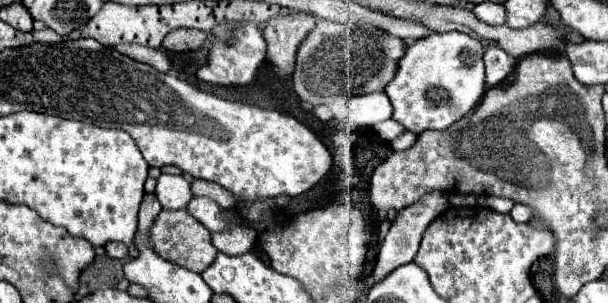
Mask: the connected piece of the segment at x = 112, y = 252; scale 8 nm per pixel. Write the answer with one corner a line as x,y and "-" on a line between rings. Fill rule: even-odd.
108,242
104,248
106,248
106,254
112,256
112,258
124,258
124,256
128,256
128,248
122,242

